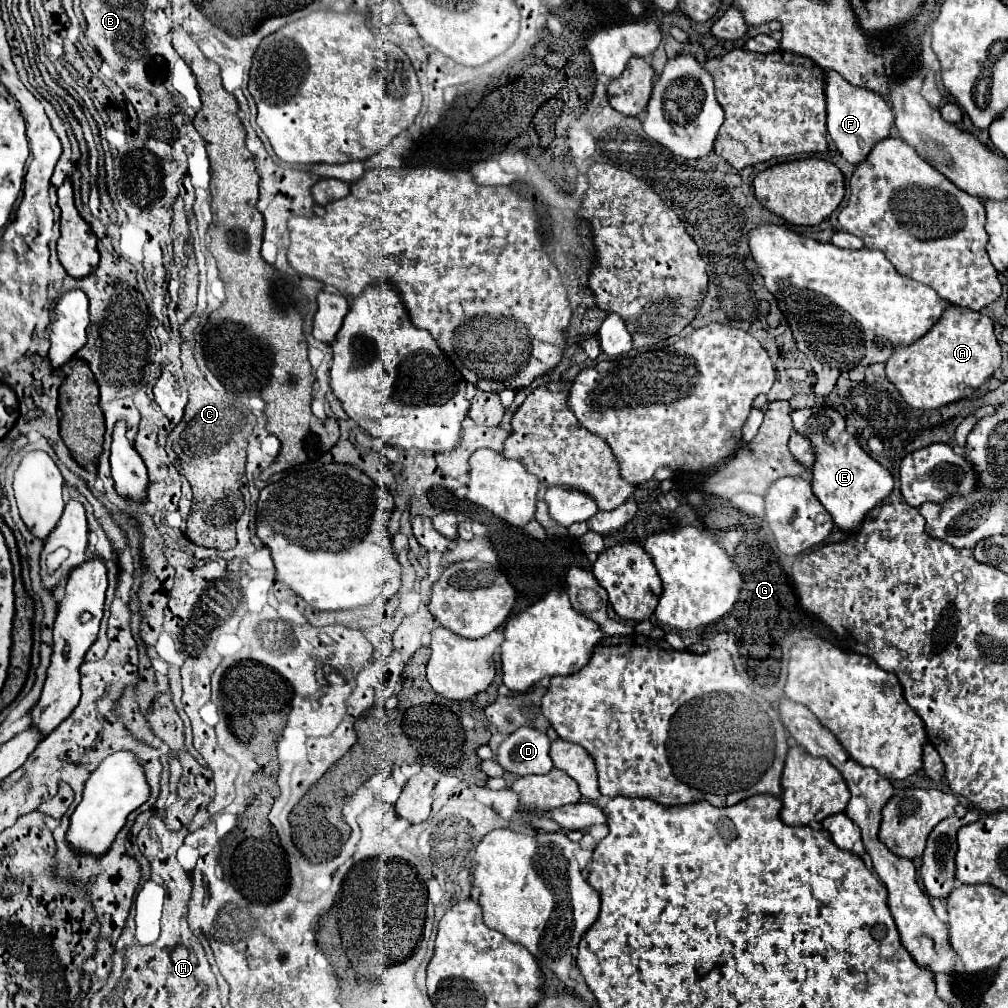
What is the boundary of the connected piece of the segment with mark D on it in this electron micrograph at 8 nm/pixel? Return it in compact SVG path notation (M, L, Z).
M519 728L509 734L497 750L497 762L515 776L547 774L553 768L549 758L551 740L535 728Z

